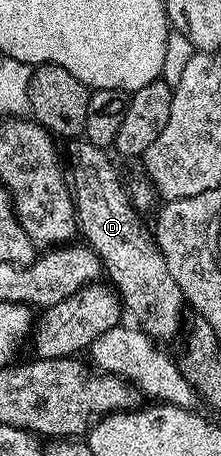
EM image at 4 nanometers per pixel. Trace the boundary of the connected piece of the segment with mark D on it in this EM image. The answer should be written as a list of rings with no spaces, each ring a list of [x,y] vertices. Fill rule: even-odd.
[[[83,138],[73,139],[69,144],[72,145],[68,152],[66,148],[66,183],[72,189],[72,201],[76,204],[79,235],[100,257],[103,271],[109,276],[107,279],[114,285],[123,307],[132,311],[140,331],[157,342],[172,340],[175,336],[177,339],[186,320],[184,295],[170,275],[153,233],[144,229],[141,213],[130,196],[128,200],[119,174],[112,169],[109,153]]]

